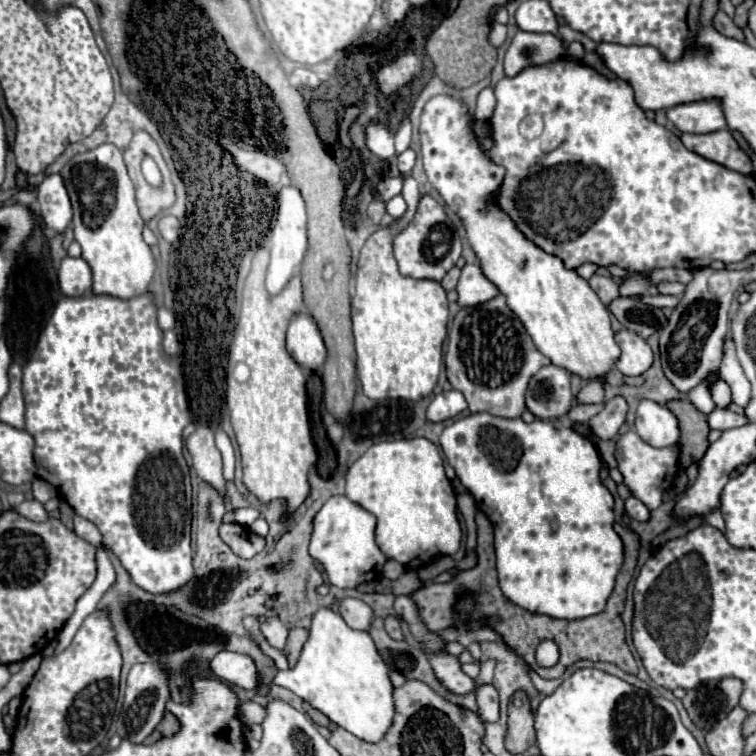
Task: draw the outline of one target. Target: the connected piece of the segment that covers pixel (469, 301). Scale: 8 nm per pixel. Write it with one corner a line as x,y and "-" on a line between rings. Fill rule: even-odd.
467,263
461,269
461,277
457,283
457,293
459,293
459,305
461,307
471,307
489,301
499,293
499,289
483,275
483,269
479,263

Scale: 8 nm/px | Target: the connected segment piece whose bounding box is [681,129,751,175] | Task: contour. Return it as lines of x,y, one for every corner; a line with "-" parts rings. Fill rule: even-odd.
721,129
719,133
707,133
707,135
683,133
681,141
689,151
699,153
709,161
715,161
741,175
751,175
751,159
739,149
739,145
735,143
733,135
727,129

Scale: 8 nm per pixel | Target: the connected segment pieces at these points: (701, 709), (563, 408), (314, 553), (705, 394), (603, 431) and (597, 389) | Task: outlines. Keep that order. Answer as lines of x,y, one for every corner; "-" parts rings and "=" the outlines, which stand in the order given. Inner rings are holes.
735,677
719,679
719,681
705,681
695,689
687,691
683,697
683,705
689,717
703,729
711,729
715,721
725,717
737,703
743,691
743,683
=
555,365
541,367
531,377
525,393
527,409
539,419
563,417
573,403
569,379
571,375
565,369
559,369
=
331,497
313,519
313,533
309,543
309,555
319,561
331,585
351,589
365,581
371,573
381,573
387,557
373,539
375,517
359,505
347,501
347,497
=
709,375
705,381
701,381
695,389
691,389
687,393
689,401
705,415
709,415
713,409
715,409
715,403
713,403
713,397
711,397
711,385
713,385
713,375
=
615,397
611,401
607,401
603,405
603,411
597,413
591,421
589,427
593,431
593,435
601,441
609,441
617,435
619,427
625,421
625,413
627,413
627,403
621,397
=
589,381
577,395
577,403
587,405
587,403
603,403
603,383
601,381

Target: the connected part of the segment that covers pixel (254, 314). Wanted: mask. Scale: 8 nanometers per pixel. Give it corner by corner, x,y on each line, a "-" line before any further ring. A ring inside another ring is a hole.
261,247
253,257
253,267
245,281
239,323
229,349
227,407
239,443
243,483
263,503
285,499
289,511
295,511
309,495
307,473
317,463
307,415
307,379
285,349
289,321
303,311
301,277
295,275
279,295
271,295
265,289
265,259
267,251
-
237,365
245,365
249,373
237,375

